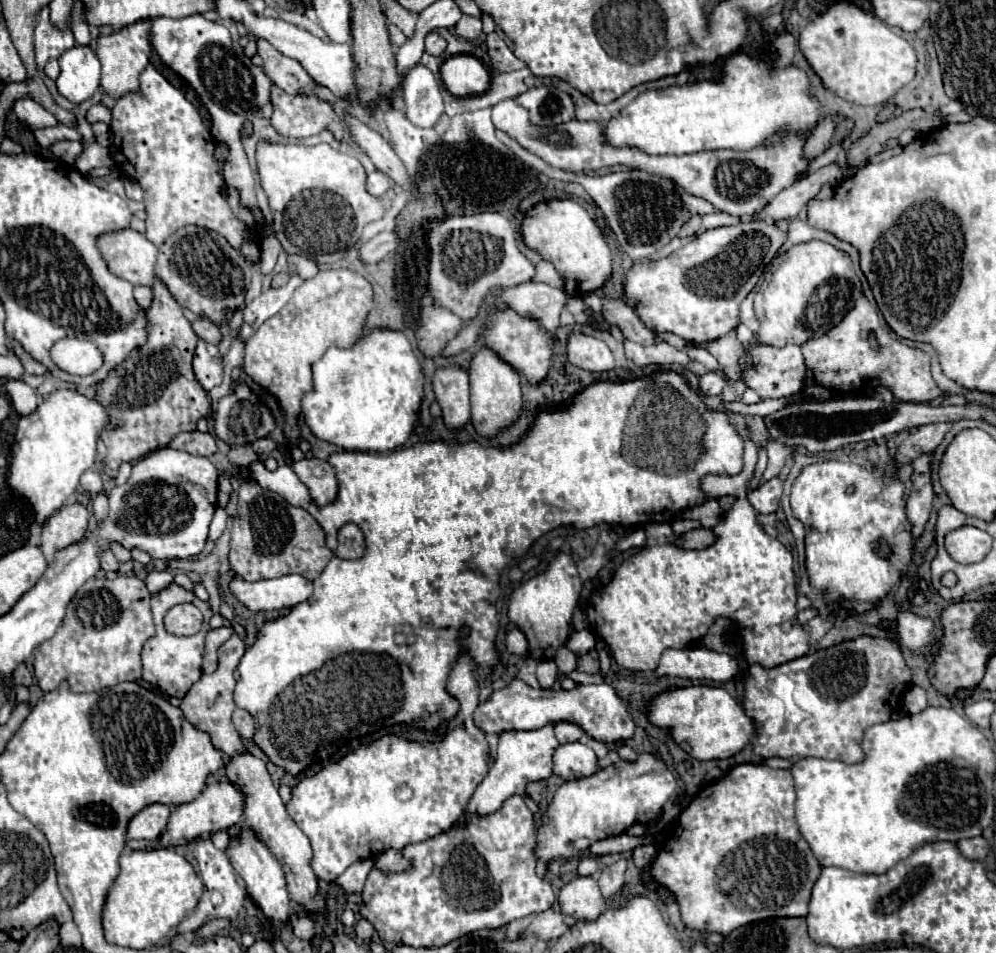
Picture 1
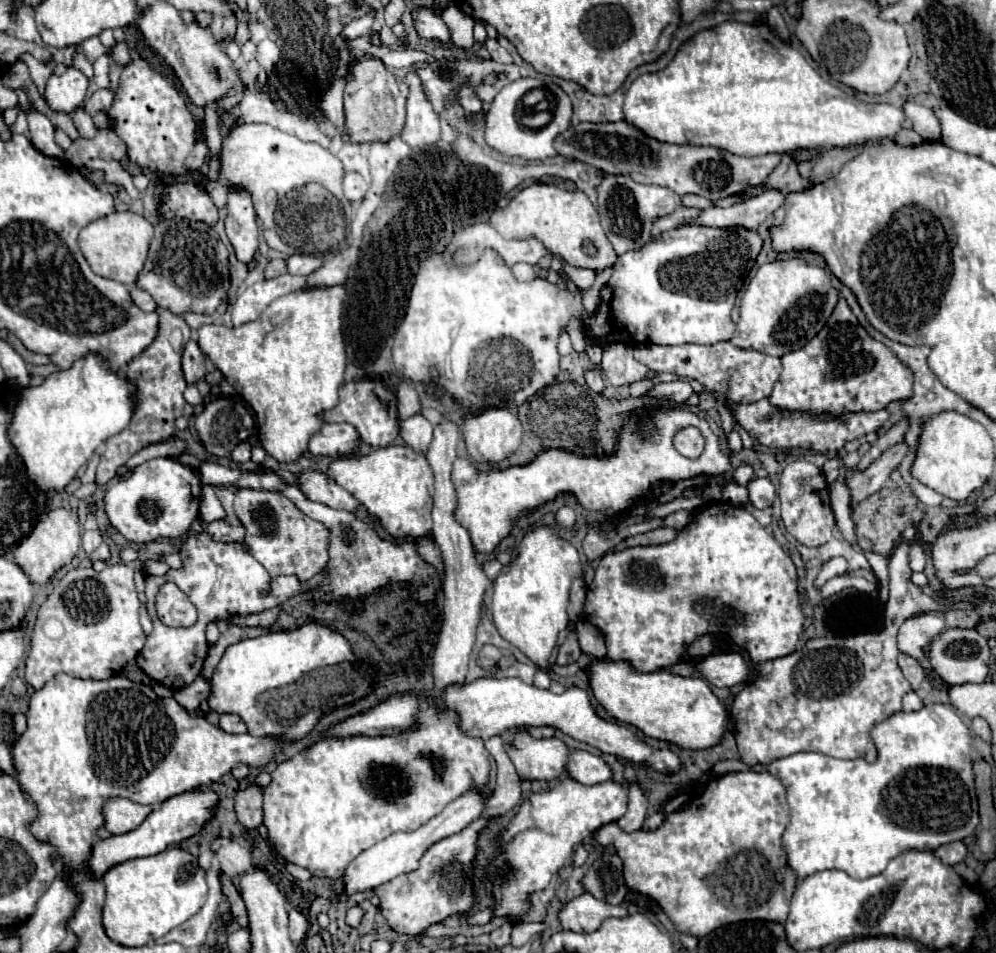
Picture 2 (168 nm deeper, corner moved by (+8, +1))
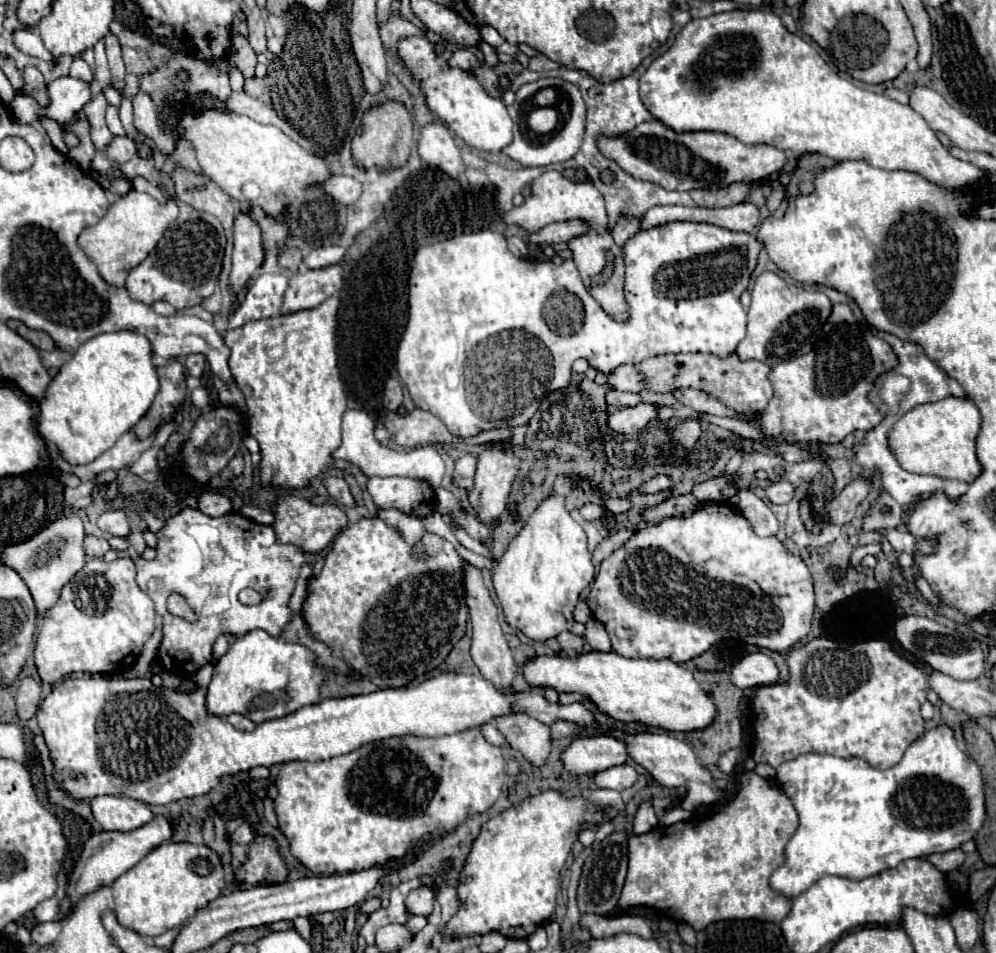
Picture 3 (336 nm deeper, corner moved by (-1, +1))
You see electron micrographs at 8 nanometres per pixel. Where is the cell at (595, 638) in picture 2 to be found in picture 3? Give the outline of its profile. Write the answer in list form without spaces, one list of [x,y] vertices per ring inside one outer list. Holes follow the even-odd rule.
[[[594,618],[586,622],[584,638],[586,638],[588,644],[592,646],[592,650],[600,650],[600,652],[610,652],[610,650],[612,650],[610,638],[608,638],[604,626],[602,626],[598,620],[594,620]]]

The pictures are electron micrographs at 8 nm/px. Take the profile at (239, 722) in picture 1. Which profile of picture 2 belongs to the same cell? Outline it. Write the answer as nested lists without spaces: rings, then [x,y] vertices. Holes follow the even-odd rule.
[[[221,714],[219,726],[221,726],[225,732],[229,732],[229,734],[245,734],[245,732],[247,732],[245,722],[243,722],[241,716],[237,716],[237,714]]]

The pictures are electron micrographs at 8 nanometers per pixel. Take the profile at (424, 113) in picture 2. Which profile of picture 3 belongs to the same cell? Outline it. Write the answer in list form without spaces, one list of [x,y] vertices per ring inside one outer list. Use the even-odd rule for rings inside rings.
[[[432,122],[420,130],[418,154],[426,164],[440,168],[452,180],[460,180],[464,174],[466,166],[462,162],[460,150],[448,128],[440,122]]]

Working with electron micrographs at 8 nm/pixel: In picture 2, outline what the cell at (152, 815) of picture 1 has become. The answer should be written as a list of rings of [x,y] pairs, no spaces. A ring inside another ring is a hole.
[[[111,798],[103,806],[105,828],[111,834],[127,834],[143,824],[143,820],[153,812],[153,806],[143,806],[127,798]]]

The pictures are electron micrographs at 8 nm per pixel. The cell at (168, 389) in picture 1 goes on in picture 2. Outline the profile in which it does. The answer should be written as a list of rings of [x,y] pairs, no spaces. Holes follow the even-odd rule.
[[[157,308],[155,314],[159,316],[159,330],[157,330],[155,340],[137,358],[133,358],[127,364],[127,368],[121,372],[121,376],[125,380],[135,384],[133,416],[131,416],[129,428],[125,428],[117,436],[111,436],[109,440],[105,440],[105,444],[101,448],[101,462],[97,466],[97,484],[99,486],[109,484],[117,476],[117,470],[121,466],[125,466],[125,462],[135,452],[139,452],[147,444],[155,444],[155,442],[163,442],[163,440],[171,438],[177,432],[175,420],[179,416],[189,418],[193,414],[193,406],[183,398],[187,382],[185,382],[183,370],[181,370],[181,354],[183,354],[183,346],[191,338],[191,328],[187,326],[187,322],[181,316],[173,314],[167,308]]]

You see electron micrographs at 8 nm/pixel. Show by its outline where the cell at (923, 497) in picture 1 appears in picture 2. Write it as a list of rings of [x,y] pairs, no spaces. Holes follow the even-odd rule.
[[[899,540],[889,558],[889,600],[885,604],[885,628],[877,634],[855,634],[843,638],[815,638],[809,640],[803,650],[793,652],[783,658],[775,658],[759,664],[755,670],[755,678],[735,696],[731,716],[733,716],[733,734],[737,738],[741,760],[747,766],[769,764],[777,758],[785,758],[797,752],[821,752],[841,760],[857,760],[863,758],[867,762],[875,762],[875,746],[871,744],[869,728],[885,720],[887,716],[901,710],[901,698],[911,690],[909,680],[903,676],[897,666],[897,630],[905,618],[921,614],[921,612],[949,612],[949,610],[965,610],[975,608],[977,602],[935,602],[935,598],[927,598],[913,582],[909,568],[909,550],[911,540]]]

